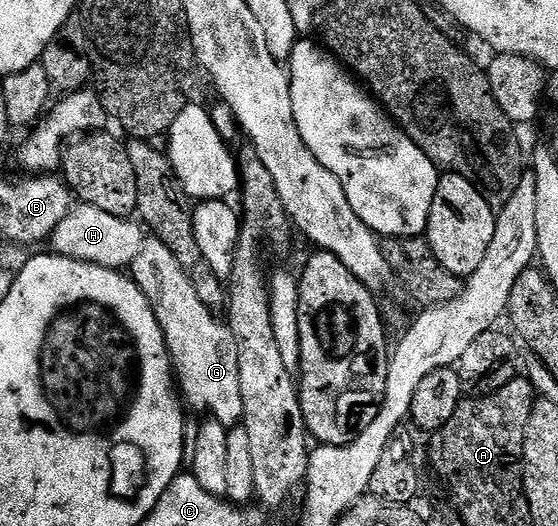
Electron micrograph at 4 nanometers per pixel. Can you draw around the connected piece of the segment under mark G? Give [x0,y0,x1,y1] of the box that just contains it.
[131,238,244,426]

